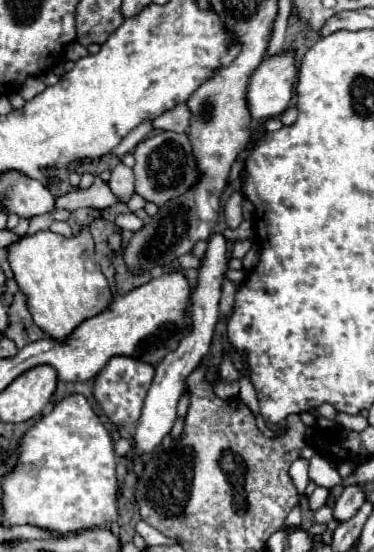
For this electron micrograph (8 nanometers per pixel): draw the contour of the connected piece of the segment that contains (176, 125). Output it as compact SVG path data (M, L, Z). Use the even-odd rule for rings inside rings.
M186 103L176 105L174 109L164 111L160 117L154 119L154 129L184 133L186 127L188 127L188 107L186 107Z

